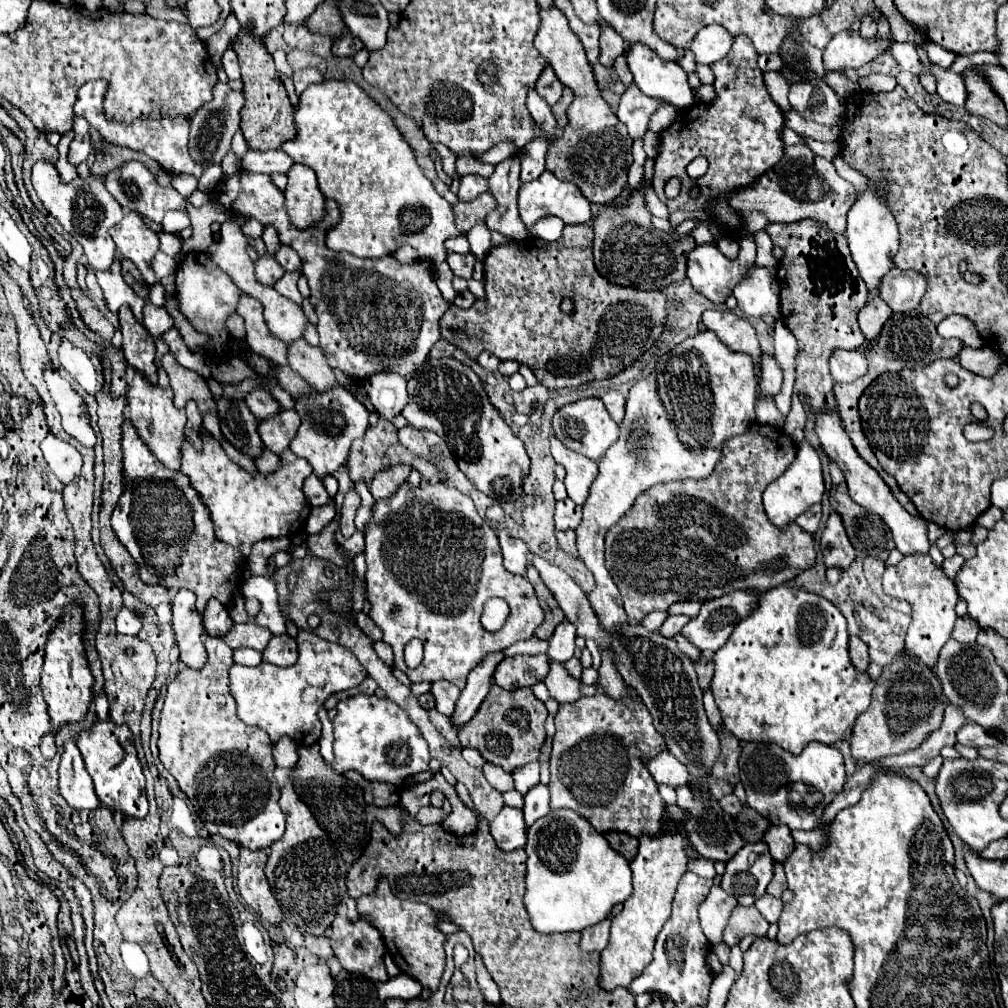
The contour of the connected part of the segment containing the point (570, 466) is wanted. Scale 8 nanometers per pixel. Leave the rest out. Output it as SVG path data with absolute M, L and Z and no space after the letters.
M554 435L550 437L550 447L552 447L552 455L554 455L556 463L562 463L566 470L564 485L568 497L574 503L582 505L586 501L590 486L598 474L596 461L572 451L572 449L568 449Z

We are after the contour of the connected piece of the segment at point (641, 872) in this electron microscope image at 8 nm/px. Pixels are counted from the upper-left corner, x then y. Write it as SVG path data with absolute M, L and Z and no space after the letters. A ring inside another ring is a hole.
M682 821L670 825L666 835L662 837L640 837L638 853L630 863L634 893L630 895L630 899L624 901L622 913L612 917L610 943L600 953L600 977L598 977L600 989L614 991L616 987L628 987L652 961L654 939L670 915L676 883L680 881L680 875L686 873L688 857L684 855L684 843L690 841ZM672 833L676 835L676 839L670 837Z

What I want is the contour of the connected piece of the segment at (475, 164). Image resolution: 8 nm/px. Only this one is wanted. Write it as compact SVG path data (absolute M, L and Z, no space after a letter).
M458 157L456 159L456 175L458 177L468 175L468 173L478 173L478 175L488 179L492 175L492 171L494 171L494 165L480 163L474 157Z

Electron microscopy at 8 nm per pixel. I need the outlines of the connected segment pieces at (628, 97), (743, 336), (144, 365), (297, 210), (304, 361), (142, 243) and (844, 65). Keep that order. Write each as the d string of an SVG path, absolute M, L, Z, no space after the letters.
M634 83L630 87L626 87L626 91L620 97L616 115L618 119L628 127L628 133L632 139L642 137L646 133L648 127L648 119L652 117L652 113L664 103L660 103L658 99L652 99L648 95L644 95Z
M712 309L702 315L702 323L718 335L724 345L728 345L732 351L742 351L752 355L756 369L760 369L760 357L762 349L756 337L754 327L744 319L738 317L732 311L722 311L722 309Z
M128 305L120 307L118 321L120 321L120 331L122 331L122 351L124 351L126 361L134 369L142 371L148 377L148 381L156 383L158 375L156 375L156 365L154 365L154 353L156 353L154 337L132 315Z
M292 165L284 189L284 209L296 229L314 227L326 215L324 195L318 189L316 175L304 165Z
M304 339L292 341L288 345L288 365L300 373L300 377L304 377L316 391L326 391L338 383L332 367L328 367L328 361L324 359L324 353L318 347L308 345Z
M134 211L126 213L124 219L116 227L112 227L110 235L116 243L116 251L122 257L130 259L140 269L148 285L154 285L156 275L150 269L150 261L154 259L160 247L160 241L158 241L158 235L146 227L142 215Z
M840 31L824 49L824 67L826 71L840 69L858 69L864 63L888 53L892 47L892 39L876 37L874 41L866 41L858 31Z

